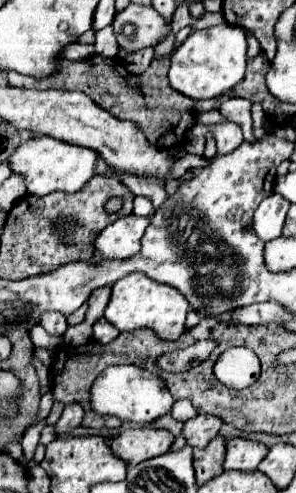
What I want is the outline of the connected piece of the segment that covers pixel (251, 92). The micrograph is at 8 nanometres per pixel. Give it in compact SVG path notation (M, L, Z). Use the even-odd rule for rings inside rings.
M260 52L256 58L250 58L250 66L246 70L246 76L242 82L234 86L234 94L248 98L250 102L262 102L264 112L268 118L274 118L278 114L278 100L268 92L264 76L270 68L270 60L266 58L264 52Z

